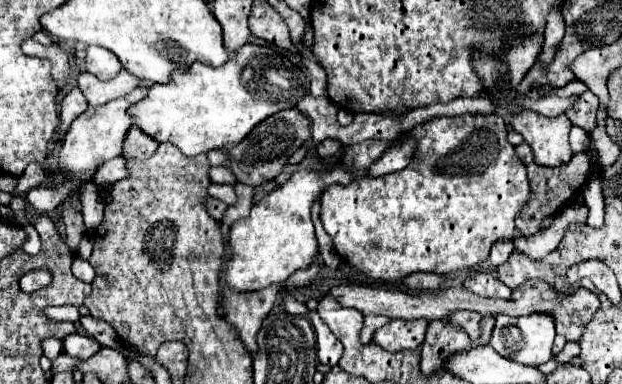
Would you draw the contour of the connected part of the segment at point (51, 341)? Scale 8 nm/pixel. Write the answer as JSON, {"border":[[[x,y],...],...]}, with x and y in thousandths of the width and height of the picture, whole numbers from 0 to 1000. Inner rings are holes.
{"border":[[[77,880],[77,885],[71,885],[68,906],[71,906],[71,927],[77,927],[80,938],[90,938],[100,917],[100,891],[90,880]]]}

